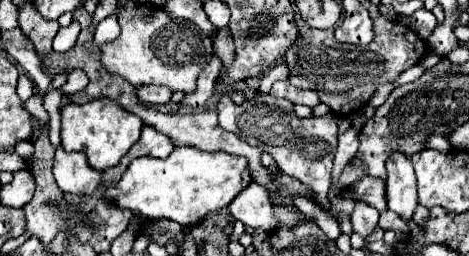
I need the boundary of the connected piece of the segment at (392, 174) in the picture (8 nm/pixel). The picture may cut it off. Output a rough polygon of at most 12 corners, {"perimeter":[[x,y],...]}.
{"perimeter":[[404,153],[388,157],[388,209],[410,221],[416,175]]}

